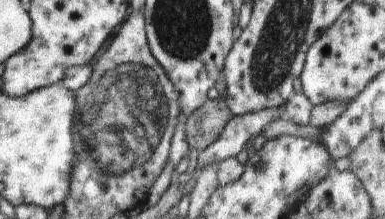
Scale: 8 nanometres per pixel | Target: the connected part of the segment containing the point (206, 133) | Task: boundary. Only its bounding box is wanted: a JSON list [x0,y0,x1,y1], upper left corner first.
[185,98,232,151]

